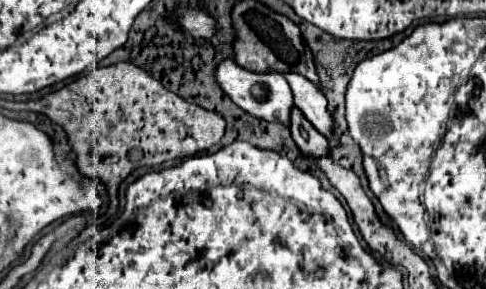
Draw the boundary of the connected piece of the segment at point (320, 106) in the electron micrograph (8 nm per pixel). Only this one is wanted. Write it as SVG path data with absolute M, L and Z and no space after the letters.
M285 75L285 79L289 81L293 95L295 95L295 105L297 109L301 109L301 113L307 117L307 121L319 131L323 133L329 143L339 145L339 137L333 133L333 117L331 113L327 113L327 99L321 93L321 89L313 87L313 83L309 83L307 79L301 79L299 75Z

